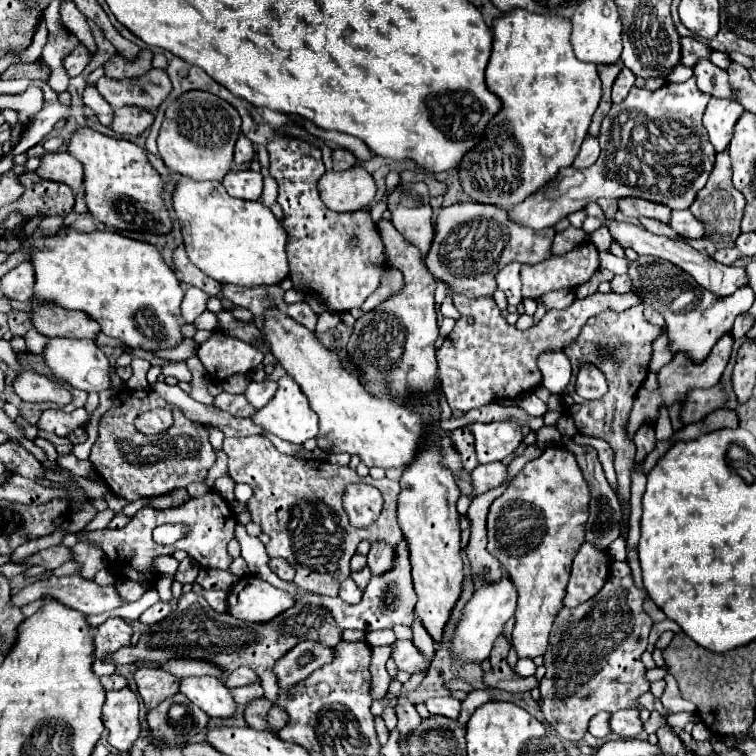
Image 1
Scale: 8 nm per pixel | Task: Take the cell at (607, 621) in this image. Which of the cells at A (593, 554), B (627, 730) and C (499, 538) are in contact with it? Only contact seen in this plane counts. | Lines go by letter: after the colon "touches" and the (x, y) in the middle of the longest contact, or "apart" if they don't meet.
A: touches (590, 597)
B: touches (625, 708)
C: touches (550, 631)

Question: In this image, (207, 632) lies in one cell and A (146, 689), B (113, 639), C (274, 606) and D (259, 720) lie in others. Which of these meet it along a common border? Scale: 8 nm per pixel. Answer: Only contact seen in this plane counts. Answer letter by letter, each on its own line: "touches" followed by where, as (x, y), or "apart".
A: touches (150, 663)
B: touches (114, 653)
C: touches (260, 621)
D: touches (267, 698)

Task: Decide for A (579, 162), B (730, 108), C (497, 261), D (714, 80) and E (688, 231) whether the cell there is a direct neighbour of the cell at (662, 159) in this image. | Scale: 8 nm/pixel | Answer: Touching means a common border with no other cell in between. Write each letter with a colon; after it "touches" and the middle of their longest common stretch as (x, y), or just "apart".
A: touches (597, 156)
B: touches (706, 129)
C: touches (524, 225)
D: touches (699, 88)
E: touches (679, 209)

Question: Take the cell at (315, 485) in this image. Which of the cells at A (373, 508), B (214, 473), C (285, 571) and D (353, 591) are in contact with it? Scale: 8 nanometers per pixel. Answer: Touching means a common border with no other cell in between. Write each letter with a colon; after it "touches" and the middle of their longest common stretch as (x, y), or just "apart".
A: touches (346, 513)
B: touches (227, 460)
C: touches (287, 563)
D: touches (340, 585)

